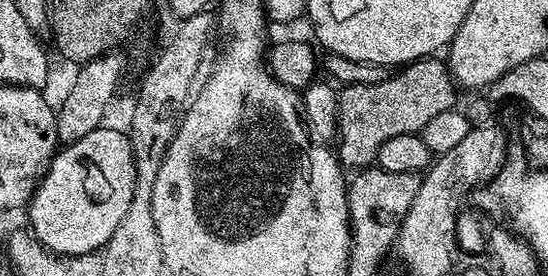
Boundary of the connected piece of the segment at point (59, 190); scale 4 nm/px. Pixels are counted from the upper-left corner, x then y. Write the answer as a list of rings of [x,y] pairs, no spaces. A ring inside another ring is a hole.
[[[102,128],[87,132],[83,140],[75,140],[62,145],[53,156],[49,171],[41,177],[33,198],[29,201],[29,226],[34,238],[53,254],[92,254],[100,251],[111,240],[111,232],[119,228],[119,220],[127,213],[131,205],[131,196],[135,192],[135,160],[129,143],[128,133]]]

